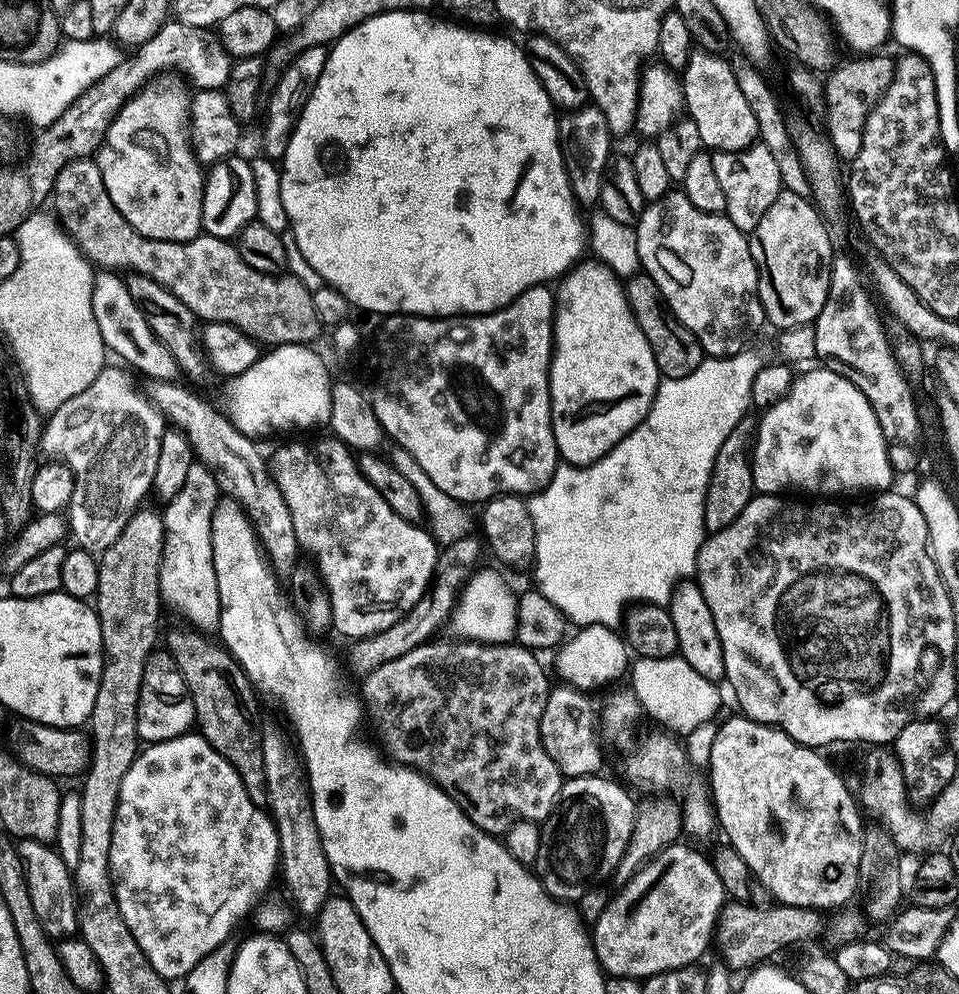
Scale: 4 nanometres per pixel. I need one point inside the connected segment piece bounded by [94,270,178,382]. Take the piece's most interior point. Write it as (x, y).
(125, 332)

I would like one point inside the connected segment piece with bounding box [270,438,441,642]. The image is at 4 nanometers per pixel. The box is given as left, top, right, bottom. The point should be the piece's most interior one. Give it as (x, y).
(376, 565)

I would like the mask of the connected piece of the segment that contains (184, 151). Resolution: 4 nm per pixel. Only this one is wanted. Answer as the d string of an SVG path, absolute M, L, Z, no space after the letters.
M180 74L153 76L115 112L103 143L94 153L98 170L102 170L102 182L106 182L106 194L110 194L110 202L114 202L118 214L122 214L122 218L126 218L138 234L151 240L186 244L201 235L204 227L202 200L206 168L196 156L192 138L193 93L188 92L187 87L185 77Z

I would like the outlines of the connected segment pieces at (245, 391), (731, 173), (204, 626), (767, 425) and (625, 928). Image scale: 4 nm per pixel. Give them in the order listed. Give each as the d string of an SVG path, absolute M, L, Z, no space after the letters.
M278 344L265 351L250 370L231 377L228 384L228 408L226 415L232 425L243 436L259 438L271 432L292 432L295 428L312 428L315 424L328 424L330 418L329 402L332 400L332 380L328 378L328 368L320 361L315 347L307 344Z
M757 142L737 152L712 152L711 158L718 183L726 194L726 210L723 215L728 216L730 222L738 226L738 230L750 234L754 226L762 222L762 214L770 210L774 198L778 198L782 190L774 154L770 154L770 150L766 150L764 144Z
M193 462L186 474L186 482L178 494L174 494L162 508L164 518L164 553L160 567L160 595L182 612L194 628L198 630L212 630L220 622L220 599L218 598L218 574L214 574L214 550L212 549L212 519L217 500L222 493L216 484L216 475L199 462Z
M823 366L812 367L807 369L809 372L805 376L797 375L793 379L792 386L786 394L786 398L779 400L775 406L767 409L759 417L758 431L754 441L754 451L750 456L752 461L753 489L760 494L784 494L787 493L787 488L793 488L796 491L793 493L807 494L812 498L836 498L839 497L839 492L868 492L867 494L879 494L891 489L893 487L892 479L894 479L894 473L890 466L890 458L888 457L888 443L884 440L882 426L878 426L878 418L874 418L874 410L870 406L870 402L866 402L866 394L862 394L862 390L858 390L858 386L854 386L854 382L850 382L841 372L836 371L835 368L825 368Z
M684 842L663 848L616 895L620 896L613 895L604 913L596 920L590 939L601 969L613 977L625 978L647 978L695 965L696 959L707 950L708 943L713 943L720 911L726 903L724 883L716 864L708 861L698 849L687 848Z

